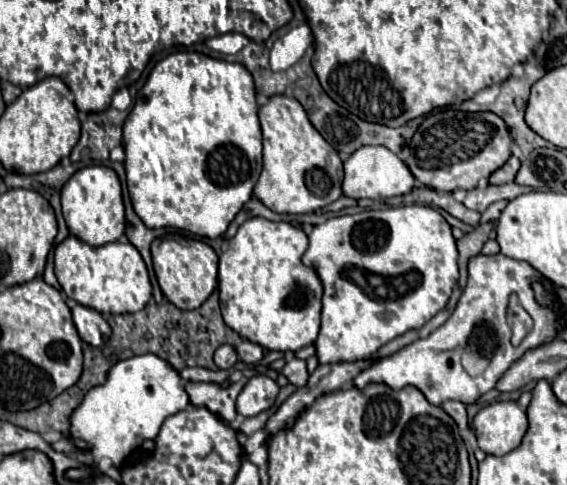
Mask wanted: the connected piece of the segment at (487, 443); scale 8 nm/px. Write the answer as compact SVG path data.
M516 402L488 404L474 416L474 434L486 454L508 454L522 442L526 430L526 412Z

